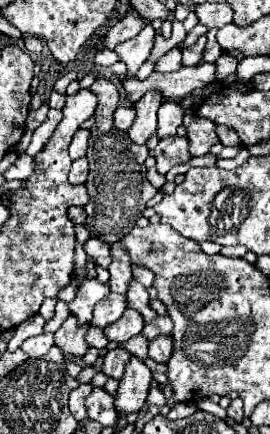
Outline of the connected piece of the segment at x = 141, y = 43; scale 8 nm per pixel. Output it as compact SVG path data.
M145 25L145 27L139 31L137 37L133 37L133 39L117 45L115 51L117 51L119 59L127 65L127 71L129 71L131 77L133 77L133 75L139 71L139 67L147 61L151 49L153 49L153 37L155 37L155 29L153 29L151 25Z

